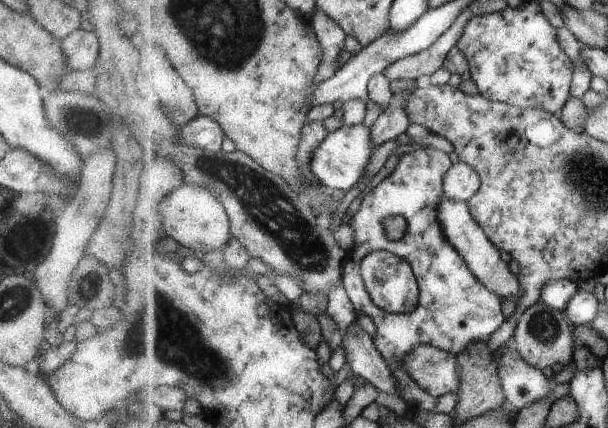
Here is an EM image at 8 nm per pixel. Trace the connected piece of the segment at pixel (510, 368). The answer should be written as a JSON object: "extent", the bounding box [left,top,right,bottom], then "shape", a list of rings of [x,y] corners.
{"extent":[497,336,554,411],"shape":[[[512,336],[502,346],[505,350],[497,365],[505,399],[521,411],[525,406],[545,397],[554,385],[542,369],[530,366],[521,357],[514,344],[515,338]]]}

